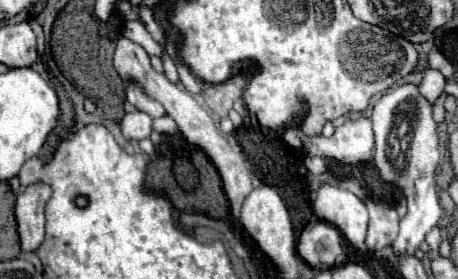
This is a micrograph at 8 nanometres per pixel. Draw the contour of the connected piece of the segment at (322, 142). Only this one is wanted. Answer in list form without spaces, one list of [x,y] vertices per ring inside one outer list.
[[[357,117],[345,121],[335,129],[333,137],[309,137],[303,141],[309,155],[335,159],[345,165],[371,163],[373,151],[373,131],[367,117]]]

